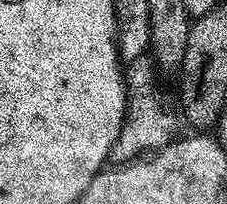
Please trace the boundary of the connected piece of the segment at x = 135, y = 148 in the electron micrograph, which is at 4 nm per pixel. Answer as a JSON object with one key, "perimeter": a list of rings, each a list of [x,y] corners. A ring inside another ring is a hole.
{"perimeter":[[[149,57],[135,58],[129,63],[125,75],[126,84],[126,120],[118,139],[114,141],[113,157],[119,163],[130,162],[133,158],[141,158],[153,151],[175,141],[174,118],[166,111],[162,98],[158,95],[158,86],[154,83],[156,67]],[[130,66],[130,70],[129,70]]]}

